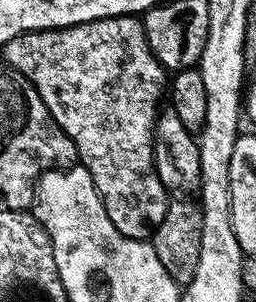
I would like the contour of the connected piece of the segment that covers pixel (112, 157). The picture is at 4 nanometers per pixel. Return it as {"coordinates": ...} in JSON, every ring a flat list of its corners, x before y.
{"coordinates":[[162,64,157,66,157,78,151,78,151,82,91,82,91,80,77,80,77,86,36,86,37,94,45,102,49,114,65,130,67,137,75,143,75,149,79,155,78,163,89,170,93,182,99,191,101,202,105,206,105,214,109,214,109,222,117,226,117,230,125,238,150,241,154,236,157,226,161,226,161,218,165,218,165,210,169,203,169,190,157,178,155,159,153,158,153,146,155,145,155,121,160,111,159,99,165,96,165,69]]}

